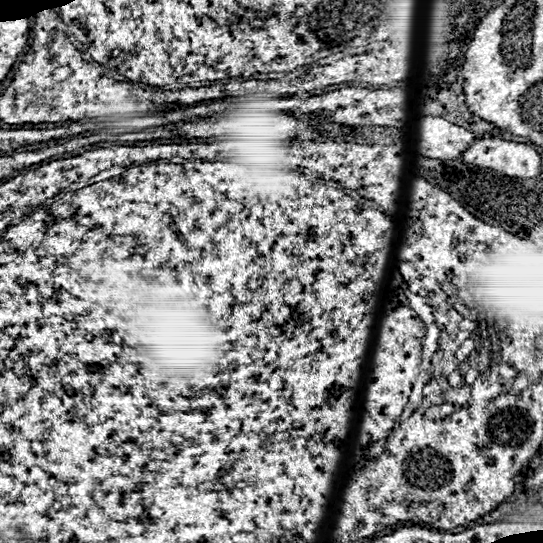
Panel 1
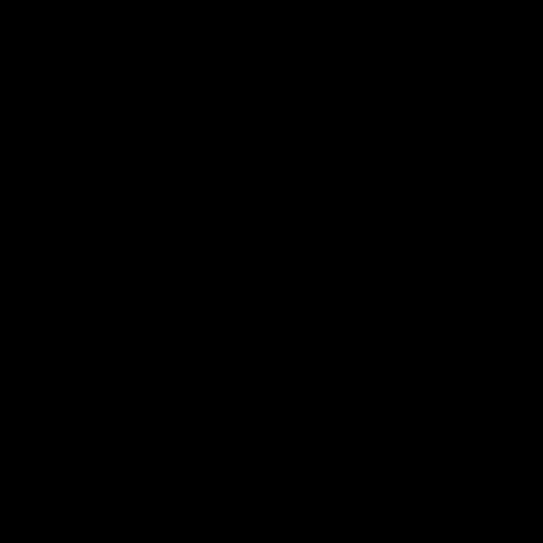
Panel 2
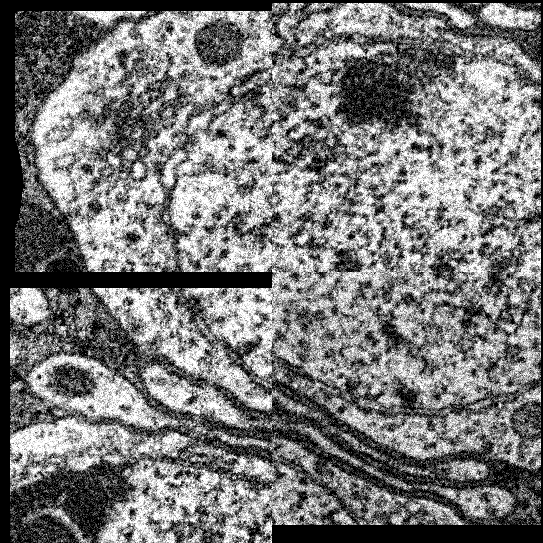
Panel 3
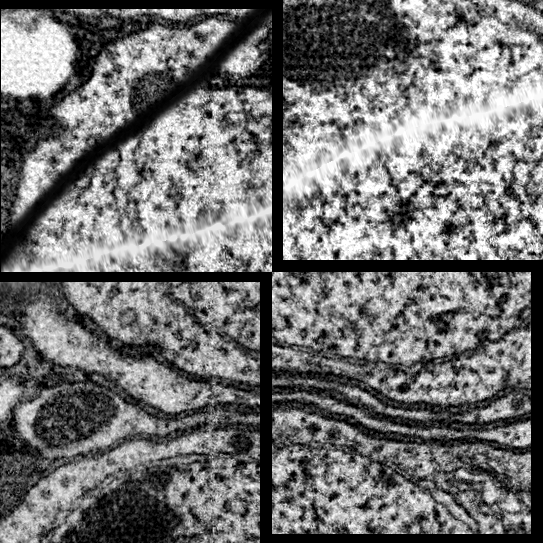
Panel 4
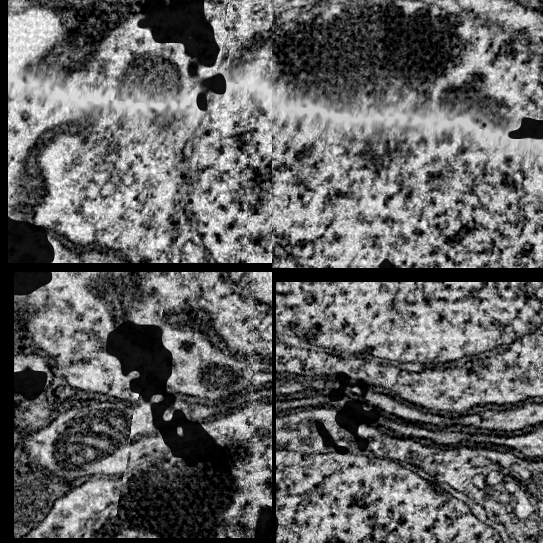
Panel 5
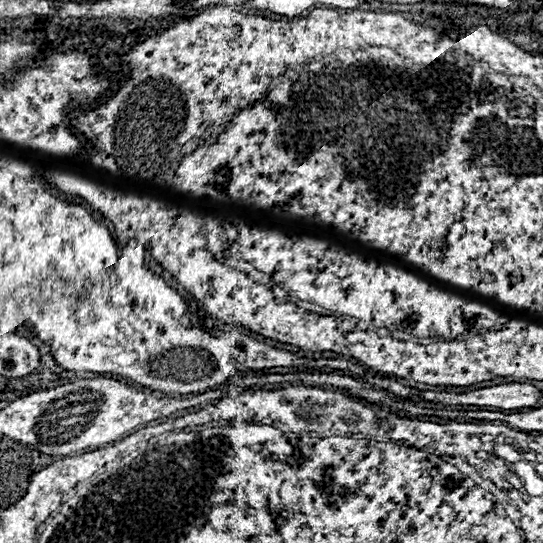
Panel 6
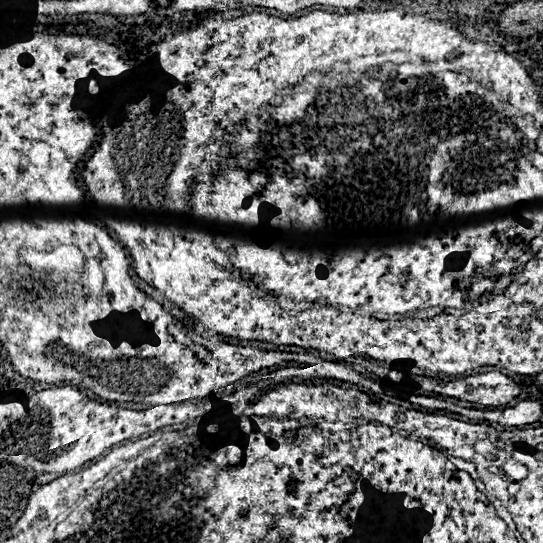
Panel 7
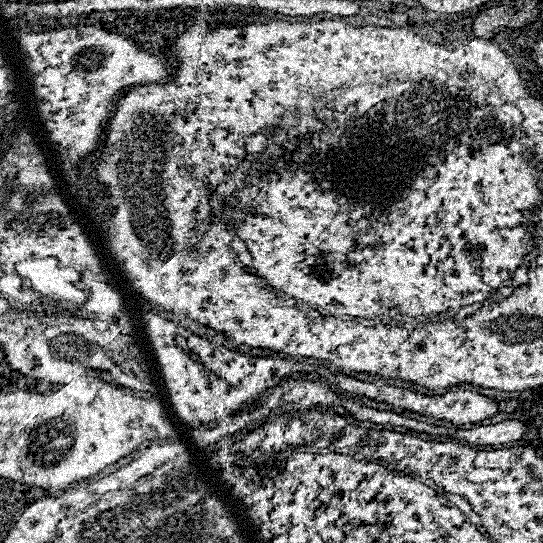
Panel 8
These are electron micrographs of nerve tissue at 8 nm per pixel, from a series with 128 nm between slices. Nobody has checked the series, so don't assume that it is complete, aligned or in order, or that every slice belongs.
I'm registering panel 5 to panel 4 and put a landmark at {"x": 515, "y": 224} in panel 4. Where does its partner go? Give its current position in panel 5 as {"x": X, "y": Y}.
{"x": 515, "y": 227}

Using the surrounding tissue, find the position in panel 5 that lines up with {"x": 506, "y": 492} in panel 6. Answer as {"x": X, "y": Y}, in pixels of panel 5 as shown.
{"x": 505, "y": 519}

